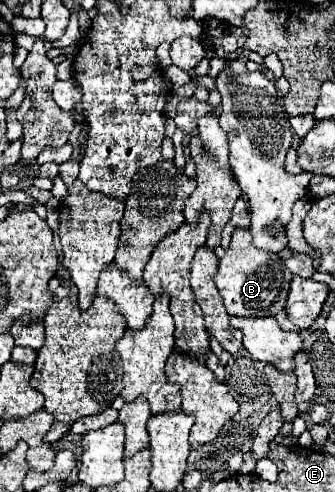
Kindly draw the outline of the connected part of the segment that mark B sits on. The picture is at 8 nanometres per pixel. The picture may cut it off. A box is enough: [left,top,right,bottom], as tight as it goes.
[214,228,292,316]

